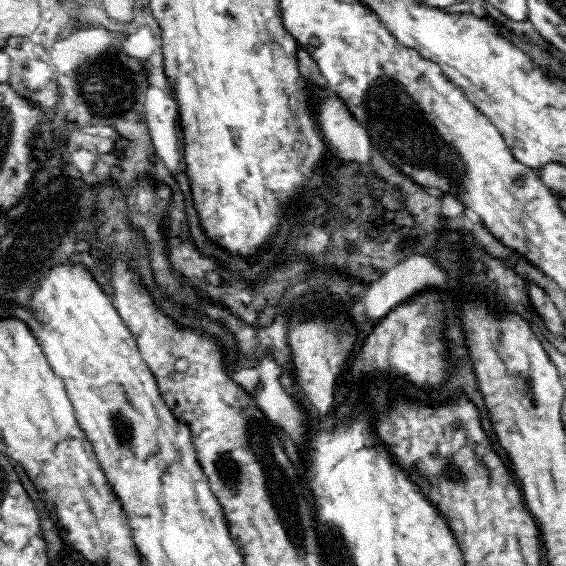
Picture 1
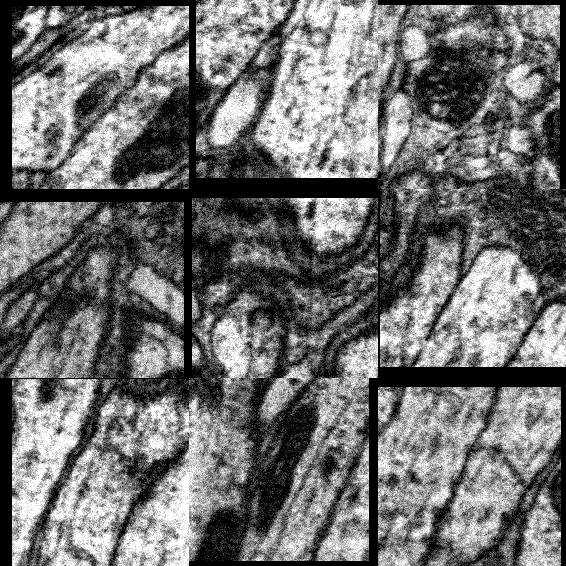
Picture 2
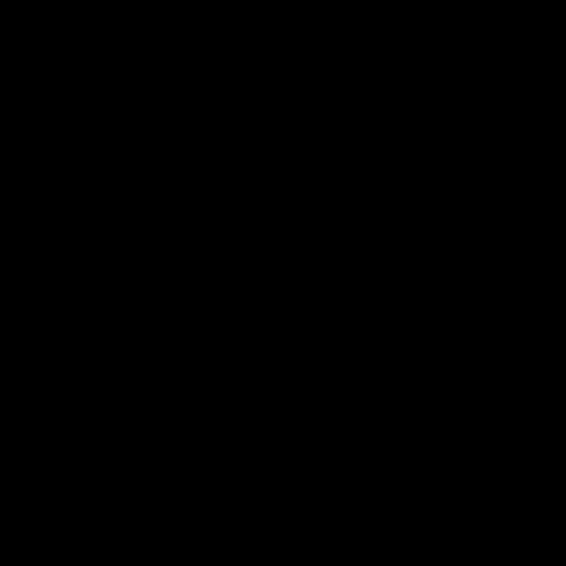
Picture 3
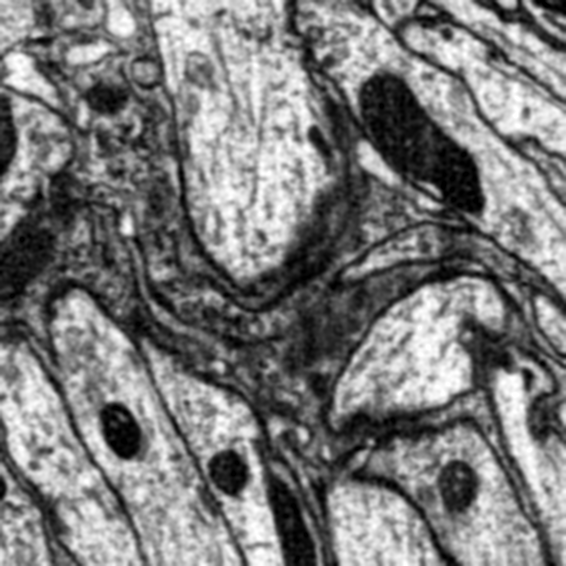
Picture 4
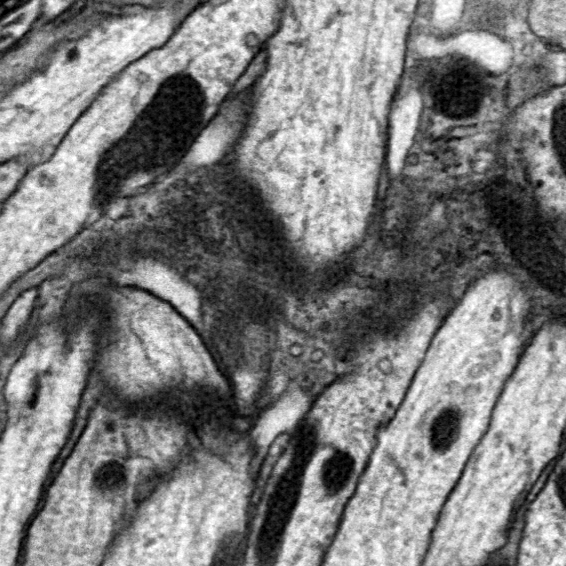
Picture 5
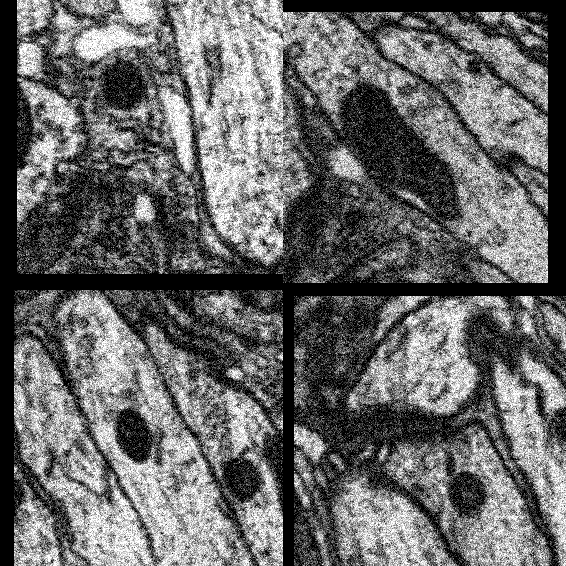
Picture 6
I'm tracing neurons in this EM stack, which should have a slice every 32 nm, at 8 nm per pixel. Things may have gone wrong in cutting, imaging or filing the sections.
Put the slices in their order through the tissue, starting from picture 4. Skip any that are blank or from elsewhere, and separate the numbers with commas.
4, 6, 5, 1, 2

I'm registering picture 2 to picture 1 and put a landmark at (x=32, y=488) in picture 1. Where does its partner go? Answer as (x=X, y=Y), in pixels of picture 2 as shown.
(x=527, y=498)

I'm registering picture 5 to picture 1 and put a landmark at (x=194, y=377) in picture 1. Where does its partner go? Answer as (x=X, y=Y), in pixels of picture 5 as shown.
(x=371, y=377)

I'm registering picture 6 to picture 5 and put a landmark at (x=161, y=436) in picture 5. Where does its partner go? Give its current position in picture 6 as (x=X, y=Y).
(x=415, y=448)

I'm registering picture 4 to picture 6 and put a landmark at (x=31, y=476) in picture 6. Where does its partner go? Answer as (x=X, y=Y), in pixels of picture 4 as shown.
(x=17, y=470)

